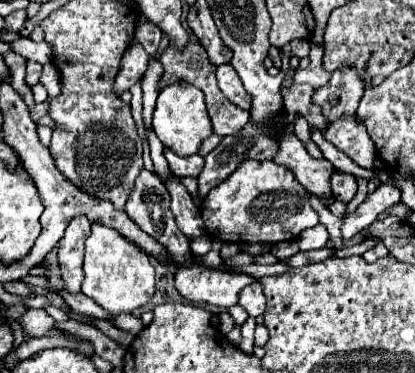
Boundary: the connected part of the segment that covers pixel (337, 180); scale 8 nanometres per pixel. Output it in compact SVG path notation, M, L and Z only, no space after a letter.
M335 172L331 176L331 190L333 190L333 198L341 200L341 202L351 202L355 192L357 192L357 180L351 174L341 174Z

